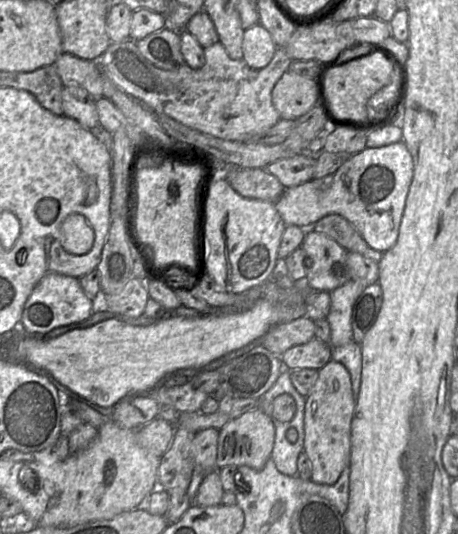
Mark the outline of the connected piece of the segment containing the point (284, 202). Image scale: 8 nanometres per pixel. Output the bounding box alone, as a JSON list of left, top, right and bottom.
[275,141,413,253]

